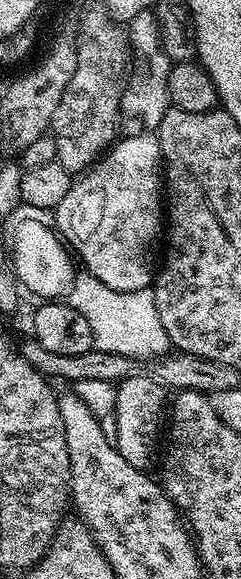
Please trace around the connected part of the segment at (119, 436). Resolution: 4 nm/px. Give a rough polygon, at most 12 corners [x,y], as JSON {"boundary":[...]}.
{"boundary":[[151,374],[118,381],[113,443],[129,466],[156,467],[169,400]]}

